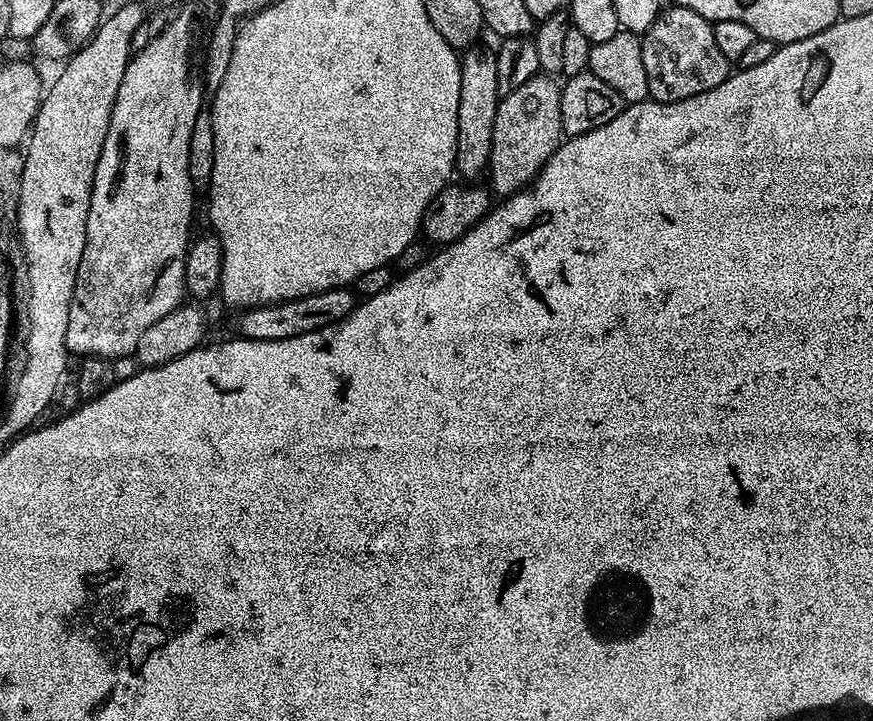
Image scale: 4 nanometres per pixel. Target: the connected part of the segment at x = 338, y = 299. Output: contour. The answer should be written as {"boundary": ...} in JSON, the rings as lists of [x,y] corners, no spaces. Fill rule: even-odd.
{"boundary":[[[343,287],[315,292],[306,298],[287,300],[284,304],[263,304],[257,308],[245,308],[237,315],[240,316],[236,320],[236,328],[240,331],[237,333],[246,340],[294,338],[298,334],[322,330],[326,326],[342,322],[356,309],[357,303],[357,297],[347,287]]]}

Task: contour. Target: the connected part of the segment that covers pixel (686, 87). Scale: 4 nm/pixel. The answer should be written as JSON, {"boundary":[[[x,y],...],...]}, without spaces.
{"boundary":[[[665,7],[656,21],[643,32],[640,45],[649,97],[663,104],[714,90],[714,86],[718,86],[730,74],[730,61],[714,43],[712,24],[689,8]]]}

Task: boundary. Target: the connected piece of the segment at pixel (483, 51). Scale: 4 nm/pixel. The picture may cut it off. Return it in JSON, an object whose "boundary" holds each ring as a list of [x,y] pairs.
{"boundary":[[[472,46],[460,56],[460,101],[458,102],[458,134],[456,135],[456,167],[465,181],[472,182],[475,176],[483,177],[492,153],[492,135],[496,107],[500,105],[498,91],[498,66],[496,53],[490,47]]]}

